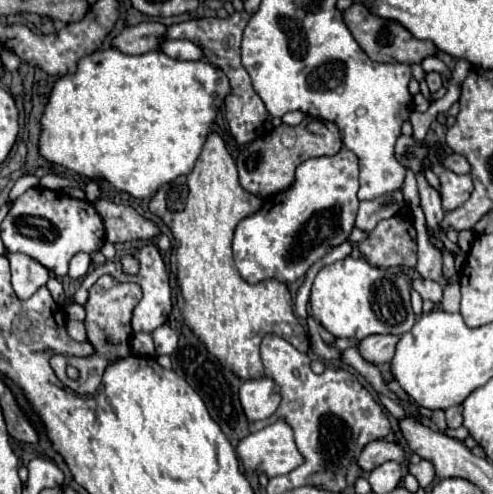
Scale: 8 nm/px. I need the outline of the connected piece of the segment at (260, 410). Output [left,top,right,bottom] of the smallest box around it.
[239,377,279,423]

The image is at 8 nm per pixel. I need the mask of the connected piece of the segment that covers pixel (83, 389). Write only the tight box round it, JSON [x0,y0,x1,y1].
[51,275,143,395]

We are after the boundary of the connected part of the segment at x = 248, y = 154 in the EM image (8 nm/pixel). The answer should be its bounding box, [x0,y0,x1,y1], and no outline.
[237,117,343,199]

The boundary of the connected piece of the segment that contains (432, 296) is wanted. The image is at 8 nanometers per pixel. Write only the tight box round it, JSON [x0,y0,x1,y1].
[413,279,443,305]

